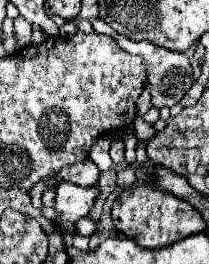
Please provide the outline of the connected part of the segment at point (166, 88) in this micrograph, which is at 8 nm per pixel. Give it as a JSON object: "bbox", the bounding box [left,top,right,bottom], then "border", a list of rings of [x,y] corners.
{"bbox":[90,20,192,108],"border":[[[90,20],[90,22],[92,22],[92,26],[94,26],[96,32],[110,34],[110,36],[118,42],[120,48],[128,50],[130,54],[140,54],[140,56],[144,58],[144,62],[146,62],[146,72],[148,72],[146,84],[148,84],[148,88],[150,88],[150,92],[152,92],[152,104],[154,104],[156,108],[164,108],[164,106],[172,108],[176,102],[182,100],[182,96],[184,96],[184,94],[188,92],[188,88],[192,86],[192,66],[190,66],[190,60],[188,60],[182,52],[170,52],[170,50],[164,50],[164,48],[160,48],[160,46],[156,46],[156,44],[152,44],[152,42],[132,40],[132,38],[128,38],[128,36],[116,34],[116,30],[110,28],[104,20]]]}

